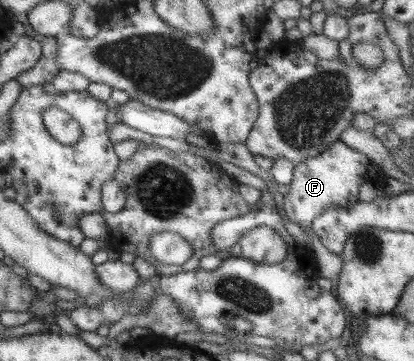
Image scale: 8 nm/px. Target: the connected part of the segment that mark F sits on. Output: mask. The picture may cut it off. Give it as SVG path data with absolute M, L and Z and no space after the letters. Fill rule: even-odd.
M340 140L329 146L322 154L303 160L297 164L294 169L293 181L289 184L291 192L288 196L280 199L282 213L287 219L306 228L320 216L327 208L349 208L359 201L359 192L363 181L371 180L371 178L379 178L381 172L377 172L375 168L369 170L369 166L373 163L365 154L346 146Z

